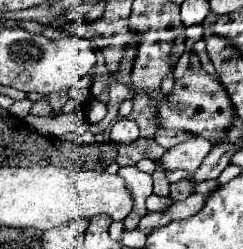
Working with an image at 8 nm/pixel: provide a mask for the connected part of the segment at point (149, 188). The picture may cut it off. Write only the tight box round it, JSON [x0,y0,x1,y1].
[119,166,153,230]

